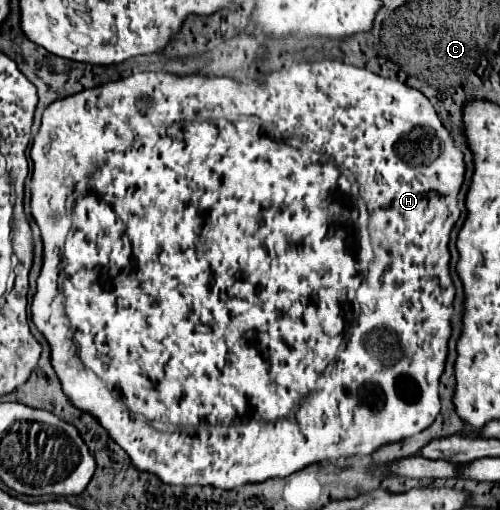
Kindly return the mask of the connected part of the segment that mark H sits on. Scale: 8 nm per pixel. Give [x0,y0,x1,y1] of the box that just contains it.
[31,60,465,490]

